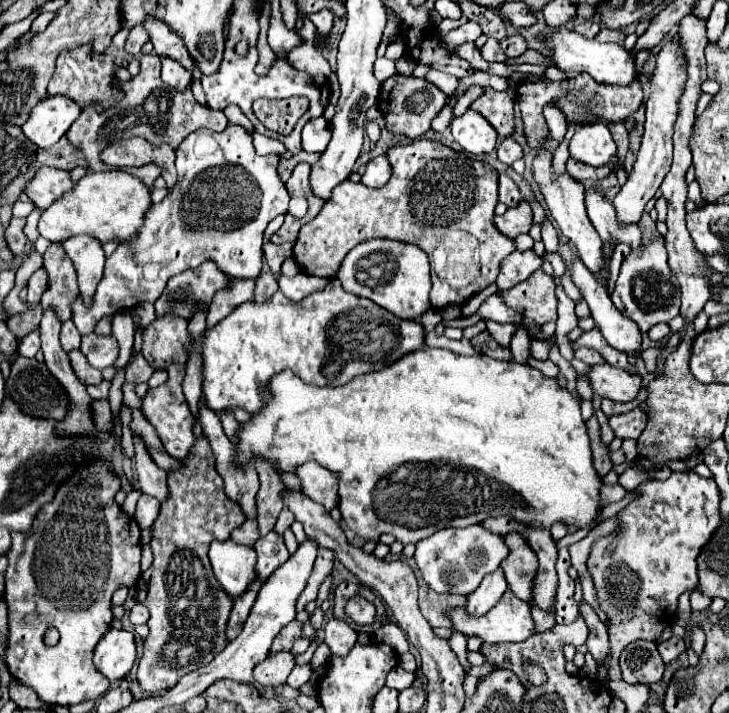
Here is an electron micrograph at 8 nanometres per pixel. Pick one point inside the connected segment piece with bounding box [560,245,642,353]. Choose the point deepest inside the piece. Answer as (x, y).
(621, 333)

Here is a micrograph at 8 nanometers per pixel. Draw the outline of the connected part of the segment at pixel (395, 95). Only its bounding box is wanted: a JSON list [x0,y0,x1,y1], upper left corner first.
[380,75,446,139]

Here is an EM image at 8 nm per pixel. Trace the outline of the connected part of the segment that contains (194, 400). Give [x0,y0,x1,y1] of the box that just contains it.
[138,351,246,697]

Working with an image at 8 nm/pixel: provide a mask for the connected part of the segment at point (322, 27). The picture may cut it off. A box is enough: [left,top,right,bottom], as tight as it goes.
[306,9,334,47]

